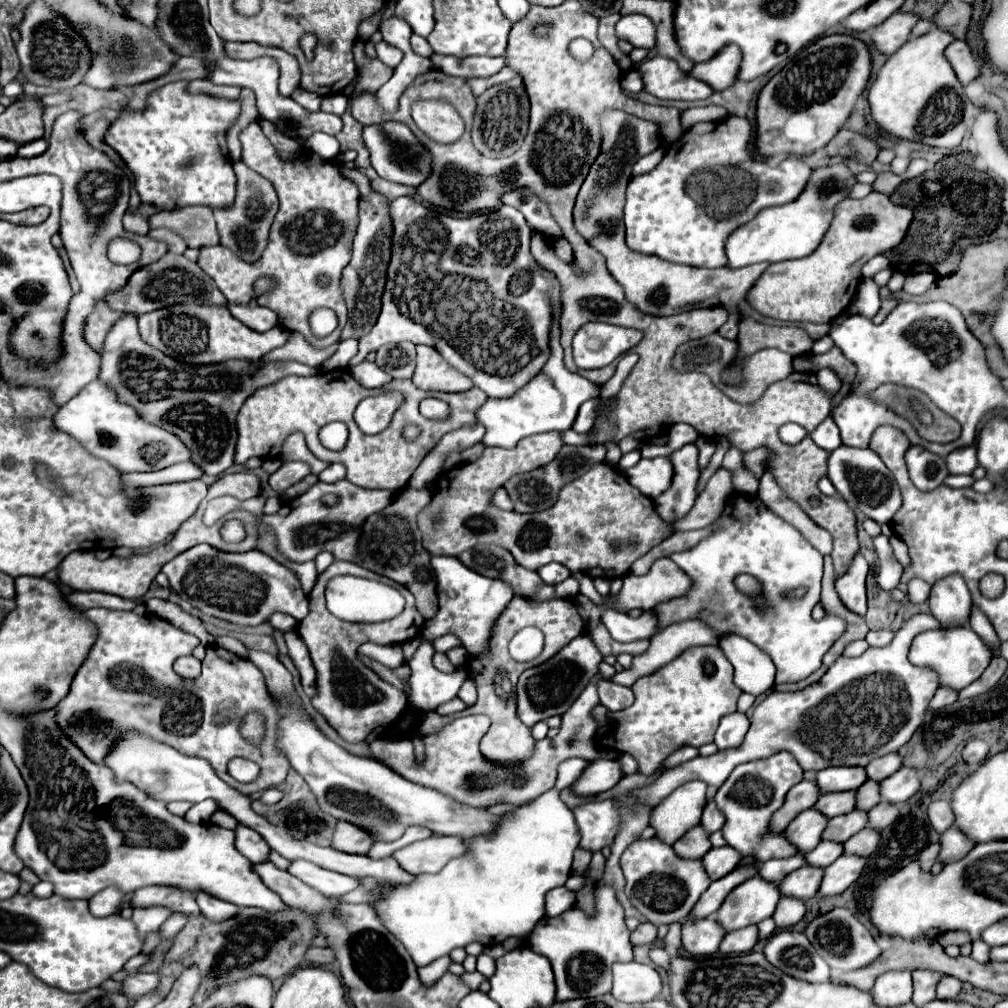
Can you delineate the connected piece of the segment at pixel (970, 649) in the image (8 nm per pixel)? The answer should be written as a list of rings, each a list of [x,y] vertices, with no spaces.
[[[959,626],[959,628],[951,628],[951,630],[923,632],[913,640],[911,652],[909,652],[909,660],[913,664],[933,668],[941,678],[941,686],[949,686],[955,690],[963,690],[971,682],[975,682],[983,674],[983,670],[989,666],[991,658],[993,658],[993,650],[983,642],[983,638],[979,638],[967,626],[963,626],[963,628]]]

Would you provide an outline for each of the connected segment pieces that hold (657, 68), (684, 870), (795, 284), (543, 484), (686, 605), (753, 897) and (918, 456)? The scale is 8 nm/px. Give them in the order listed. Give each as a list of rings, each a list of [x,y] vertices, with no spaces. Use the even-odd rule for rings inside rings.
[[[655,56],[639,66],[645,90],[661,100],[703,100],[713,94],[713,88],[679,70],[677,62],[665,56]]]
[[[657,836],[633,842],[621,856],[621,868],[627,880],[625,894],[631,898],[631,904],[645,916],[645,920],[655,926],[687,920],[697,900],[711,884],[703,860],[687,860],[677,856],[673,846],[665,844]]]
[[[871,192],[861,200],[849,198],[835,210],[831,228],[819,248],[805,258],[771,264],[755,288],[751,288],[751,296],[747,296],[747,300],[751,300],[757,312],[775,320],[831,322],[851,304],[861,280],[863,264],[873,256],[899,246],[911,220],[911,208],[893,204],[889,196],[881,192]]]
[[[563,446],[559,456],[539,468],[539,470],[533,470],[529,474],[519,474],[519,476],[513,476],[507,484],[505,484],[505,490],[509,492],[513,504],[515,504],[515,512],[541,512],[541,510],[547,510],[551,508],[557,498],[559,498],[559,490],[563,486],[567,486],[569,482],[573,482],[575,478],[579,478],[579,468],[583,468],[583,448],[577,448],[577,446]]]
[[[731,496],[723,514],[715,522],[719,530],[699,542],[695,548],[671,554],[671,560],[689,574],[695,582],[691,592],[681,600],[671,600],[655,608],[663,616],[663,628],[677,620],[701,618],[707,624],[719,628],[723,634],[739,634],[761,648],[775,664],[775,682],[799,682],[813,674],[821,666],[823,654],[845,632],[847,622],[841,616],[827,616],[825,620],[813,620],[811,610],[819,602],[823,556],[801,536],[797,528],[779,520],[773,512],[763,508],[757,496]],[[739,574],[751,574],[763,586],[765,606],[759,608],[747,594],[737,596],[733,578]],[[805,586],[807,594],[797,600],[783,598],[783,592]]]
[[[755,876],[737,886],[715,916],[719,918],[719,924],[731,932],[773,916],[779,898],[781,892],[777,882],[767,882],[761,876]]]
[[[911,446],[907,450],[905,460],[907,460],[907,468],[909,468],[911,482],[919,490],[925,490],[925,492],[935,490],[949,476],[947,466],[945,466],[945,458],[935,456],[933,452],[929,452],[925,448]]]

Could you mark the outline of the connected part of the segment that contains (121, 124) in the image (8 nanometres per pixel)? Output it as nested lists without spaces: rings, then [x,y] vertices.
[[[173,82],[149,96],[149,106],[145,112],[129,112],[123,108],[119,120],[115,120],[105,132],[105,142],[117,150],[135,176],[135,188],[141,202],[159,206],[163,210],[183,208],[183,206],[211,206],[227,208],[235,198],[235,172],[227,154],[225,132],[239,116],[241,106],[237,100],[219,100],[211,96],[193,96],[187,92],[187,82]]]

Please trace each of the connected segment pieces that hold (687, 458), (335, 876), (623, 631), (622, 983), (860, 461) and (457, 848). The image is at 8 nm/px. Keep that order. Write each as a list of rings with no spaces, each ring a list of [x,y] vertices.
[[[687,444],[675,450],[669,460],[673,464],[673,480],[671,486],[659,498],[655,498],[655,510],[667,524],[673,524],[675,520],[687,516],[697,498],[697,448]]]
[[[291,860],[287,872],[297,876],[311,888],[319,890],[323,896],[343,896],[361,884],[361,880],[353,876],[343,876],[333,870],[323,870],[321,866],[307,860]]]
[[[607,610],[603,614],[603,624],[611,632],[617,642],[635,642],[635,640],[651,640],[659,628],[659,616],[655,610],[647,610],[645,614],[633,618],[629,614],[619,614]]]
[[[639,962],[615,964],[613,966],[613,990],[611,994],[627,1004],[633,1002],[649,1002],[657,998],[661,992],[661,978],[659,974]]]
[[[839,446],[831,452],[829,458],[829,480],[841,494],[841,498],[853,508],[861,510],[867,518],[875,520],[877,524],[887,524],[893,520],[897,510],[901,508],[901,492],[899,486],[889,472],[889,468],[881,462],[881,458],[871,448],[851,448],[851,446]]]
[[[429,838],[397,850],[393,856],[409,874],[435,874],[449,860],[467,854],[469,848],[459,838]]]

